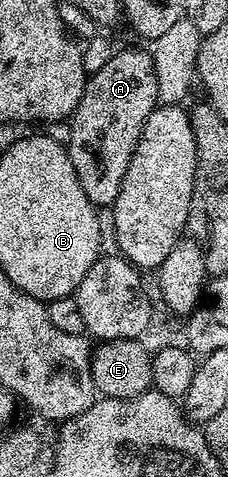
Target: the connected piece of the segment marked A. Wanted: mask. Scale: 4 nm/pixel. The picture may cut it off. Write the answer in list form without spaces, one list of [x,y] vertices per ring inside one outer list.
[[[141,48],[114,51],[111,62],[86,79],[83,98],[79,98],[79,106],[67,124],[67,147],[71,166],[79,174],[79,186],[83,186],[87,198],[98,209],[108,209],[119,198],[123,174],[127,174],[143,126],[158,104],[152,51],[144,52]]]

